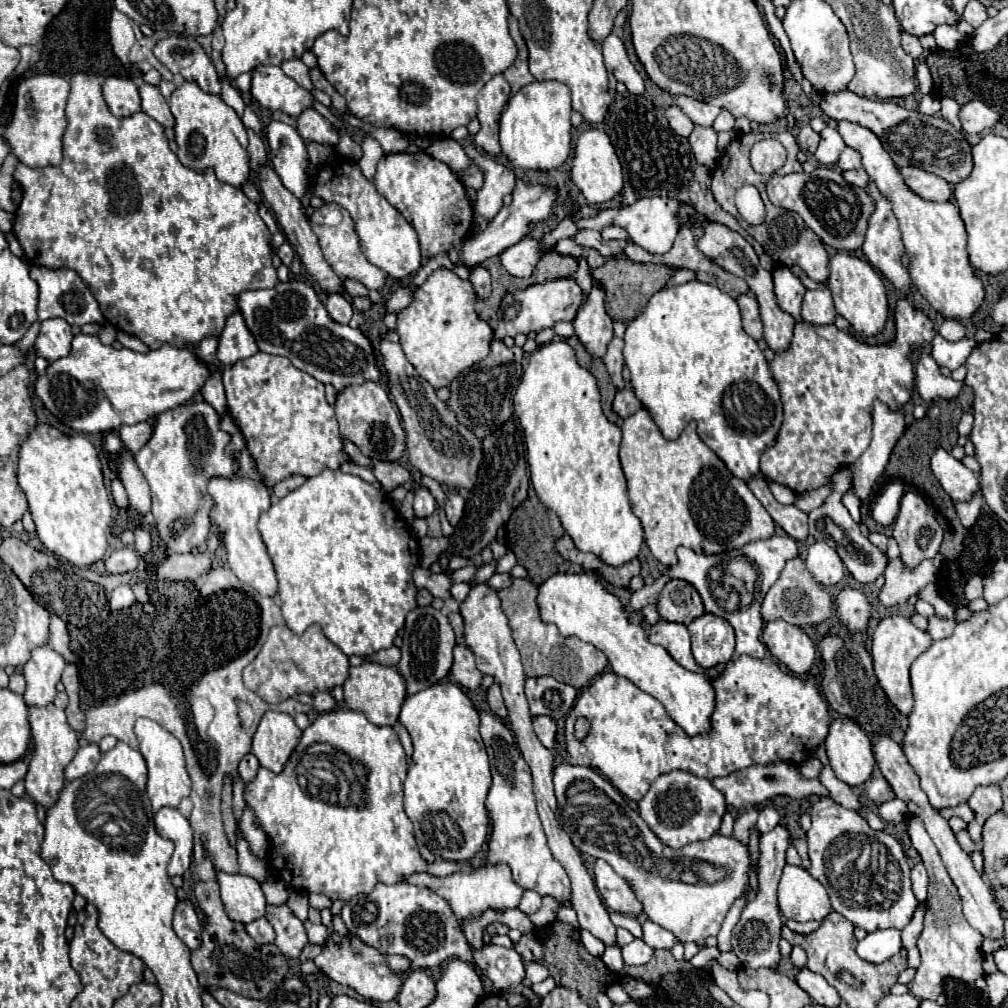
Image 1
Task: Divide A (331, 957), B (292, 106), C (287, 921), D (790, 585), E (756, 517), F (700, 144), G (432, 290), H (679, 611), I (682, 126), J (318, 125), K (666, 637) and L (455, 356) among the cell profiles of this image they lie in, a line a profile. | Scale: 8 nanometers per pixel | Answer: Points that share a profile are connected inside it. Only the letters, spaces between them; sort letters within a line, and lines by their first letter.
A
B
C
D
E
F
G L
H
I
J
K

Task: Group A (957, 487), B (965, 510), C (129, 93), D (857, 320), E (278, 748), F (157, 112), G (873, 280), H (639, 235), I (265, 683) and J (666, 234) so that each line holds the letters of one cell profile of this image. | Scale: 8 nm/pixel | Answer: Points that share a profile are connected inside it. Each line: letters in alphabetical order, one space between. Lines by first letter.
A
B
C
D G
E
F
H J
I

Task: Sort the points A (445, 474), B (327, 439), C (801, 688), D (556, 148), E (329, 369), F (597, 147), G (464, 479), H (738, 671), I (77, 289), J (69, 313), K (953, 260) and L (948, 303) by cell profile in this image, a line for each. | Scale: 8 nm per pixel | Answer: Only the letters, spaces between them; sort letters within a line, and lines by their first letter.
A G
B
C H
D
E
F
I J
K L

